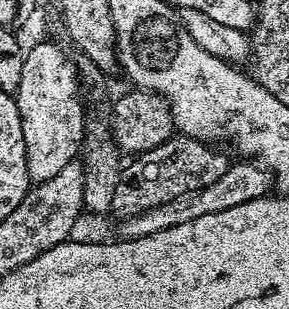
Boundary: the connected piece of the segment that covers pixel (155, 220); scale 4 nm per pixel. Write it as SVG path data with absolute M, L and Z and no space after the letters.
M238 160L235 166L234 163L227 165L224 176L220 176L220 180L216 180L211 186L182 194L179 198L173 198L168 204L152 208L147 214L125 219L121 223L122 230L126 233L123 235L130 240L143 238L152 232L172 228L176 224L188 224L188 220L200 220L200 216L208 216L212 212L224 212L228 208L236 208L248 200L263 197L267 193L266 182L268 186L268 174L265 169L259 168L253 161Z

